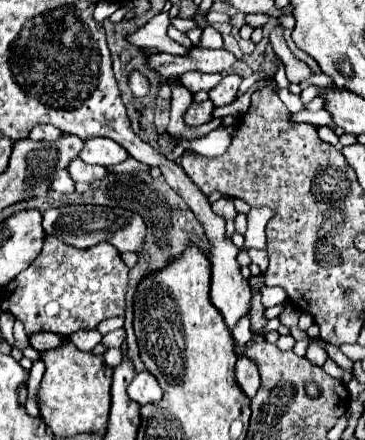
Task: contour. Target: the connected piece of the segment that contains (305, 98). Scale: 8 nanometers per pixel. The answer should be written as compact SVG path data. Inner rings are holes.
M309 85L309 87L305 87L305 89L301 91L301 95L299 95L299 97L301 97L301 103L303 103L303 105L309 105L309 103L311 103L311 101L313 101L313 99L315 99L315 97L319 95L319 91L321 91L321 89L327 88L338 89L335 85L332 85L330 87L319 87L319 85Z

